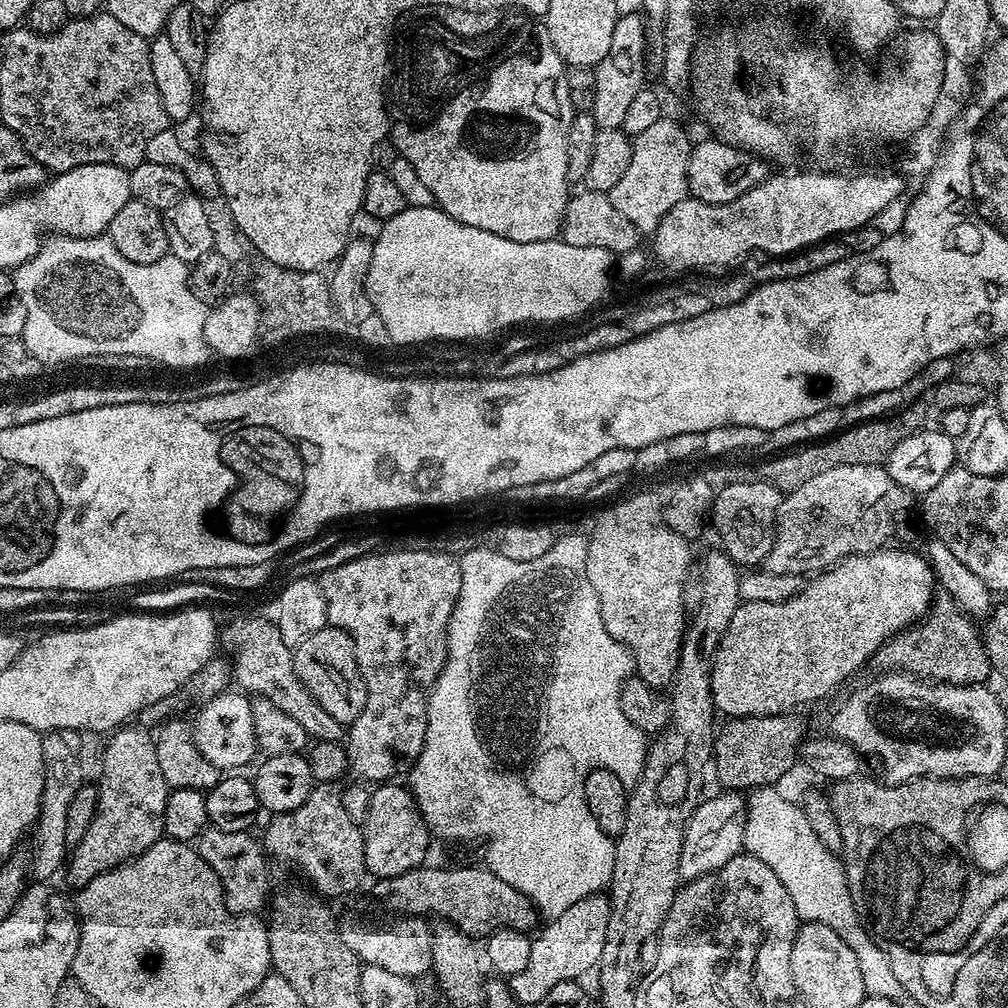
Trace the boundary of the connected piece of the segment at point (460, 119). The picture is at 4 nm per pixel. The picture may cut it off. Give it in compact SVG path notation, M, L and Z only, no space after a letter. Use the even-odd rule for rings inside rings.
M551 46L540 48L538 54L534 54L529 60L512 60L512 64L504 64L504 68L498 69L496 76L489 78L484 88L472 88L472 92L464 92L464 96L460 96L460 100L456 100L456 104L452 104L452 108L444 112L444 116L435 126L430 126L426 130L401 130L390 139L396 144L397 153L404 156L406 162L410 162L410 166L414 166L418 178L422 178L422 183L429 188L430 194L434 194L436 204L447 216L453 216L466 226L478 226L478 230L490 230L490 234L498 234L502 238L510 238L523 244L553 239L560 231L560 219L564 216L570 195L566 150L574 109L570 102L568 73L569 69L558 54L558 50L554 50Z

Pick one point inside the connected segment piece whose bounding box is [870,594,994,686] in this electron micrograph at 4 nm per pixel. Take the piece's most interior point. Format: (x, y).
(947, 646)

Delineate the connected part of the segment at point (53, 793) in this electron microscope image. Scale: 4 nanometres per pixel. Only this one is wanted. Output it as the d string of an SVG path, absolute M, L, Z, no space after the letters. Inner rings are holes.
M45 732L40 737L42 762L44 763L44 789L40 803L40 818L31 833L31 836L33 835L32 864L30 860L30 876L36 882L51 881L51 876L59 868L61 871L65 867L66 810L70 810L70 801L86 782L84 768L80 765L80 760L76 757L76 752L68 740L71 739L62 732Z

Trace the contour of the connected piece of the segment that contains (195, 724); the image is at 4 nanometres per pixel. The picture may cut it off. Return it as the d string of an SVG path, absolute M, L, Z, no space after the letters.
M227 690L217 694L212 700L199 705L200 713L191 721L192 737L202 750L202 758L221 770L240 770L243 764L253 763L252 755L257 755L256 735L251 701L243 691Z

